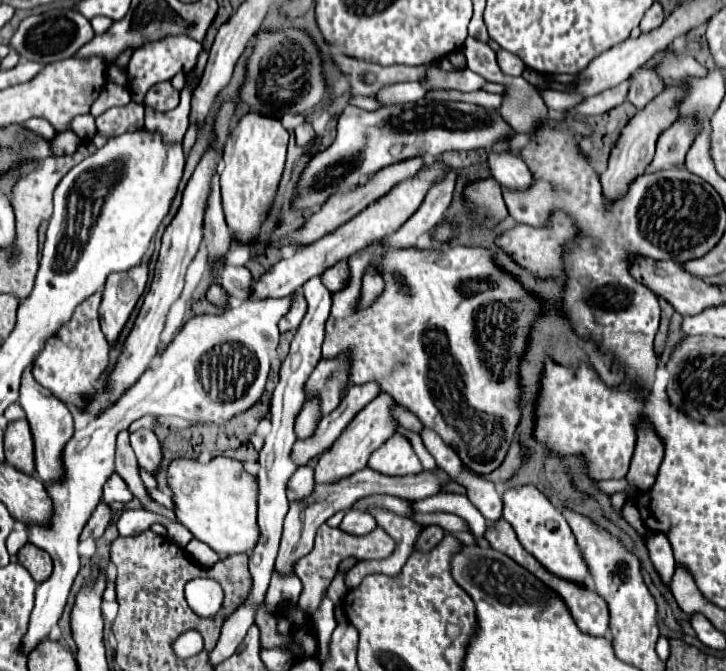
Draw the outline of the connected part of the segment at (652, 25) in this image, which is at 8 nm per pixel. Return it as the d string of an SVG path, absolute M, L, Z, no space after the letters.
M655 1L655 3L651 5L651 9L645 13L645 19L641 21L639 29L641 29L641 33L649 33L649 31L653 31L653 29L661 27L661 23L663 23L663 21L665 21L663 9L661 9L659 1Z

